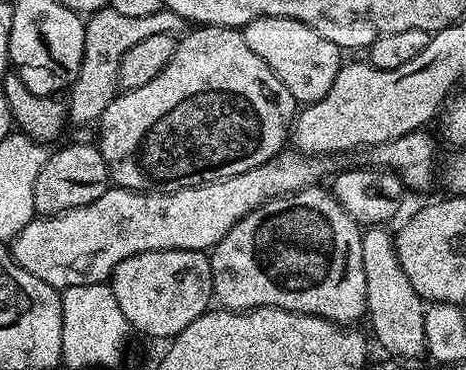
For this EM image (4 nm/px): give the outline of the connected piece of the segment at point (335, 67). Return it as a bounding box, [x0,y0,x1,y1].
[242,19,345,103]

